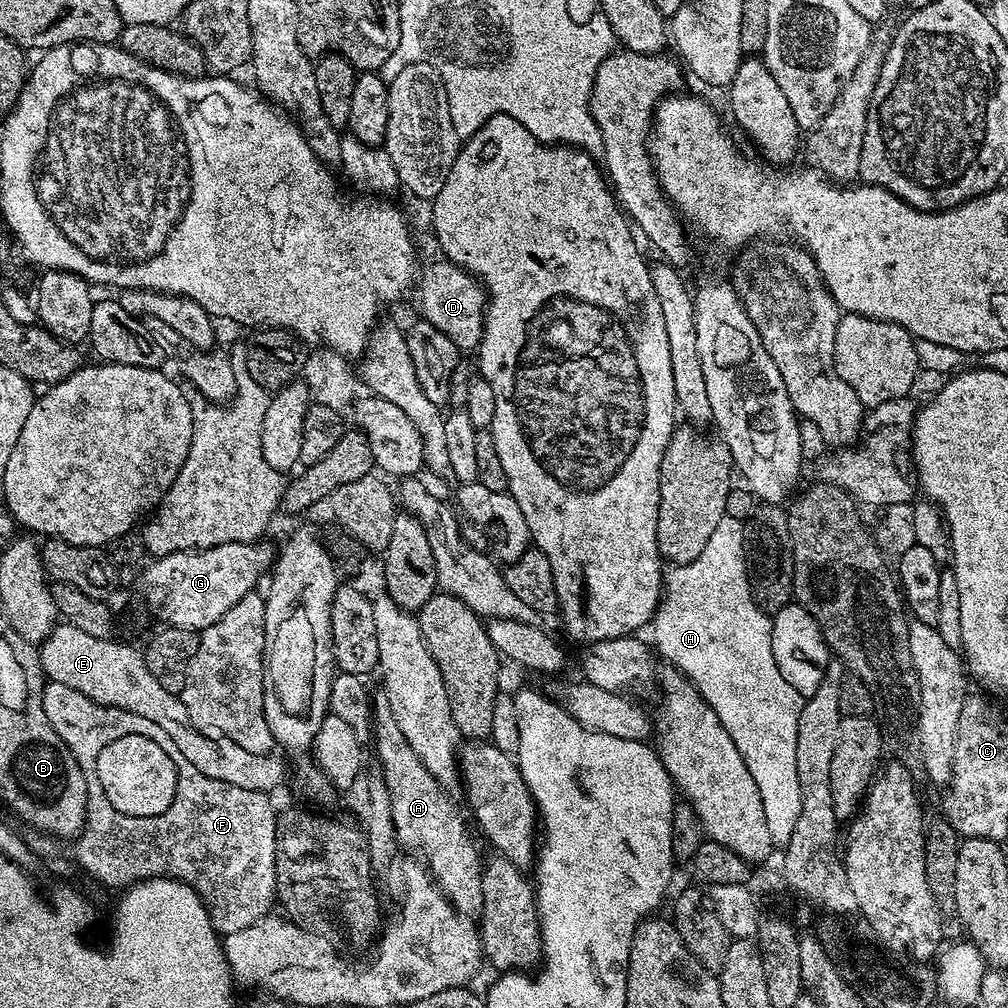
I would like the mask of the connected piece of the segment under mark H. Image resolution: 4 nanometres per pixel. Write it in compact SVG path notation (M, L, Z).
M724 515L714 529L710 542L689 564L678 564L667 573L660 607L650 621L655 651L666 656L692 684L720 719L720 725L734 740L746 770L754 778L762 806L768 814L768 829L776 838L787 838L794 830L798 810L802 810L802 794L798 786L798 718L804 700L782 678L772 653L772 616L763 612L752 596L748 581L748 563L744 560L745 521Z

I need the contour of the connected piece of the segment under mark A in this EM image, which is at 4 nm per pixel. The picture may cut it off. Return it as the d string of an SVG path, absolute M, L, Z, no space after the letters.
M383 694L371 701L372 740L376 744L376 756L380 759L379 775L388 787L388 804L392 807L392 827L397 841L417 848L424 855L426 865L435 885L444 897L456 907L461 916L475 917L482 906L482 855L476 849L456 804L449 793L422 766L422 758L410 750L410 742L402 734L394 714L390 714L390 702Z

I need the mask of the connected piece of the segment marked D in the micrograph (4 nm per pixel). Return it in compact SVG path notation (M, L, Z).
M439 258L433 264L428 264L419 269L418 279L414 285L414 296L416 292L416 308L423 319L432 323L435 328L442 330L446 338L456 343L461 353L468 354L471 350L479 349L480 340L484 337L484 313L486 311L486 289L477 277L464 268L453 264L447 258Z

